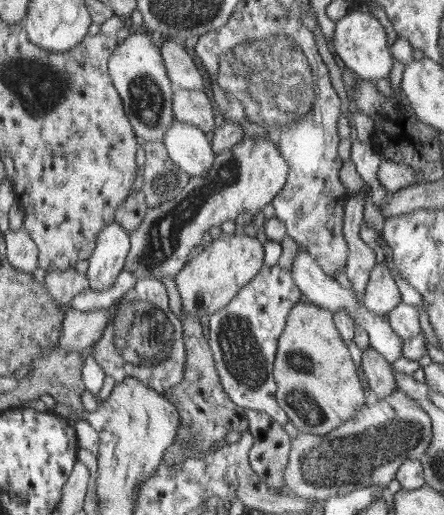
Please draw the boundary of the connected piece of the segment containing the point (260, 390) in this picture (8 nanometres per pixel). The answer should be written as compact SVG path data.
M276 264L263 265L259 272L247 283L238 294L223 308L209 316L207 330L208 347L210 348L213 368L219 378L219 384L225 396L239 408L264 412L273 421L284 426L288 422L285 411L276 402L276 382L272 375L272 366L276 358L276 342L287 322L287 312L291 312L293 304L299 298L299 289L292 279L292 274L281 270Z

